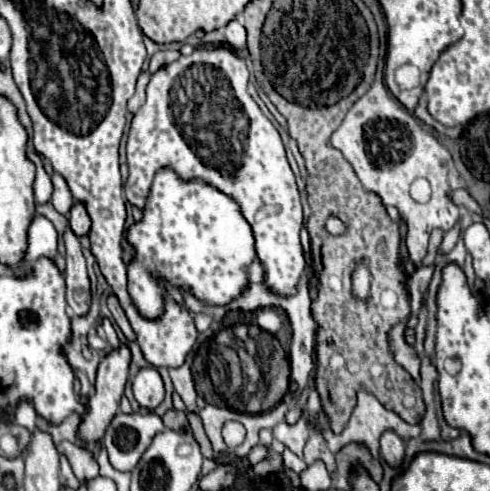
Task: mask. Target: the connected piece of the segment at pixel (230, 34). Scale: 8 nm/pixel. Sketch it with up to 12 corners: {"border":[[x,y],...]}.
{"border":[[238,18],[226,24],[226,42],[240,50],[246,30]]}

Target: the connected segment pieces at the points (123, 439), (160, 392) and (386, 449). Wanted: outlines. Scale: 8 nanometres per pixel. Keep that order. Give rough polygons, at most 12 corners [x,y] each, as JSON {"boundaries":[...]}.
{"boundaries":[[[116,412],[104,434],[130,472],[166,426],[154,412]],[[152,366],[132,382],[134,398],[148,410],[164,400],[164,382]],[[394,432],[380,438],[382,458],[388,466],[404,462],[404,440]]]}

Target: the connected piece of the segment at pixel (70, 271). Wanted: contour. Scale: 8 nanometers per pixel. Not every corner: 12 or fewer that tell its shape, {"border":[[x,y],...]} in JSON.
{"border":[[66,228],[66,302],[90,306],[90,280],[78,236]]}

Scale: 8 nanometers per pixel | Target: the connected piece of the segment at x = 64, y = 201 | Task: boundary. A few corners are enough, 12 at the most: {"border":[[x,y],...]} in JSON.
{"border":[[60,174],[52,176],[52,204],[60,214],[68,216],[72,194]]}

